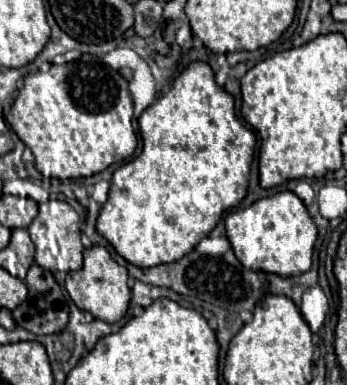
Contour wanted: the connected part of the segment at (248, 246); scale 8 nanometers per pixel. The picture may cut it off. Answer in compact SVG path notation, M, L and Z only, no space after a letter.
M279 191L271 197L255 201L247 209L229 213L225 217L225 227L235 255L247 269L291 277L305 273L311 267L317 227L307 213L307 207L293 191Z

